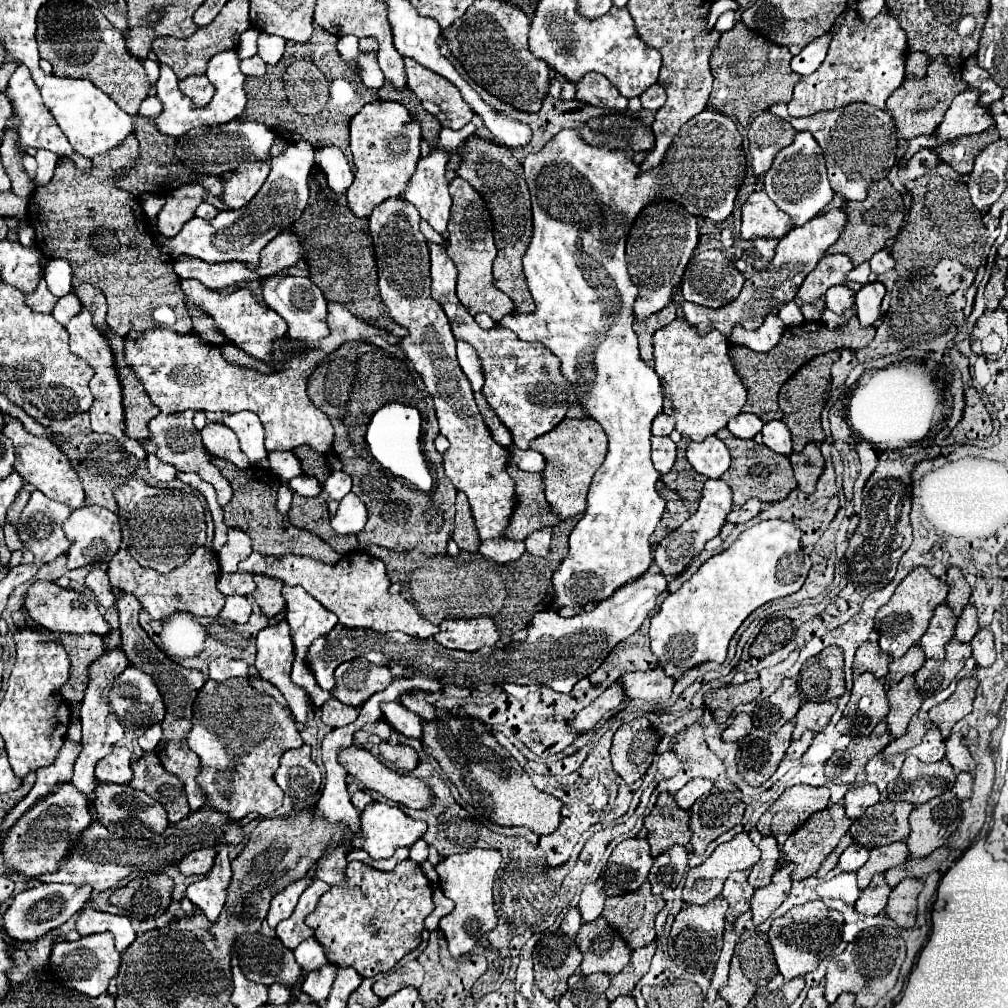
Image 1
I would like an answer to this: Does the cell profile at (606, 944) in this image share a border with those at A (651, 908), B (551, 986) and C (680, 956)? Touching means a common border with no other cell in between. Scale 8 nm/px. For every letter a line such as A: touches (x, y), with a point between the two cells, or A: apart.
A: touches (618, 932)
B: touches (580, 951)
C: apart

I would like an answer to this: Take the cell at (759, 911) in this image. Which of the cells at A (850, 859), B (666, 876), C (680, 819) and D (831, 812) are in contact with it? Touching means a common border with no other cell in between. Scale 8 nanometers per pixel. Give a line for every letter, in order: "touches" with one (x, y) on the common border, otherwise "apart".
A: apart
B: apart
C: apart
D: touches (793, 869)

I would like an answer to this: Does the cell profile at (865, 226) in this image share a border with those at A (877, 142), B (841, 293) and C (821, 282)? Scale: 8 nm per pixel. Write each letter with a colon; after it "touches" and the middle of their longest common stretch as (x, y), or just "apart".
A: touches (866, 191)
B: apart
C: touches (846, 255)

